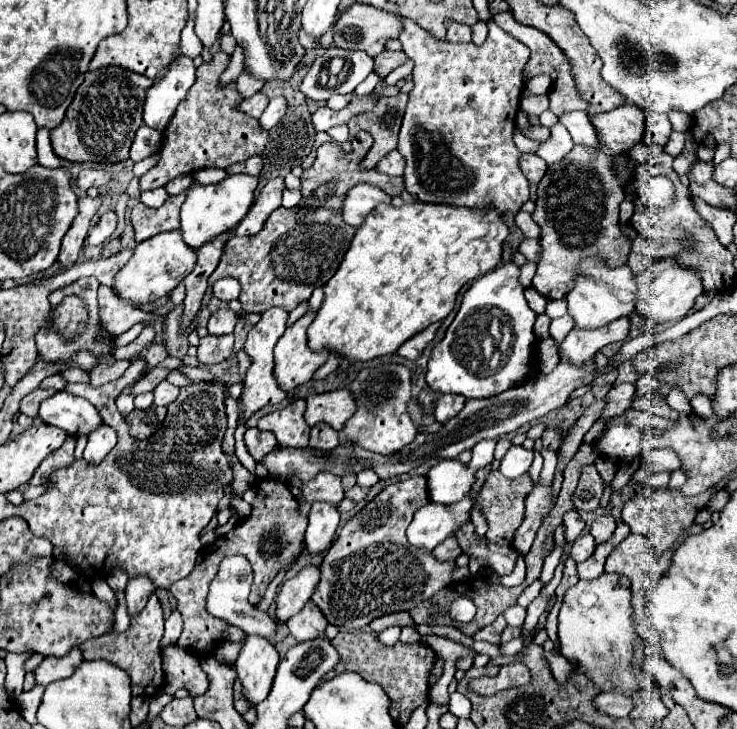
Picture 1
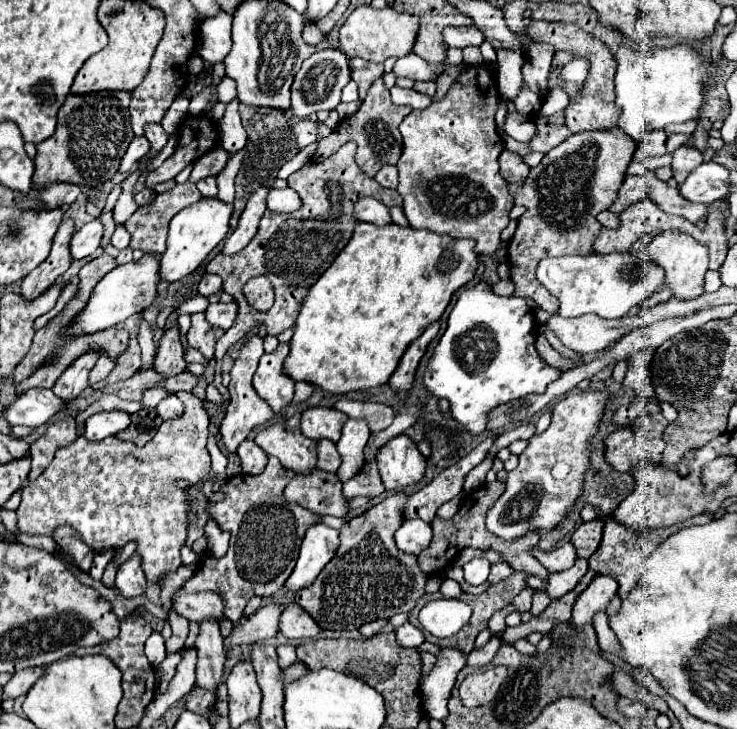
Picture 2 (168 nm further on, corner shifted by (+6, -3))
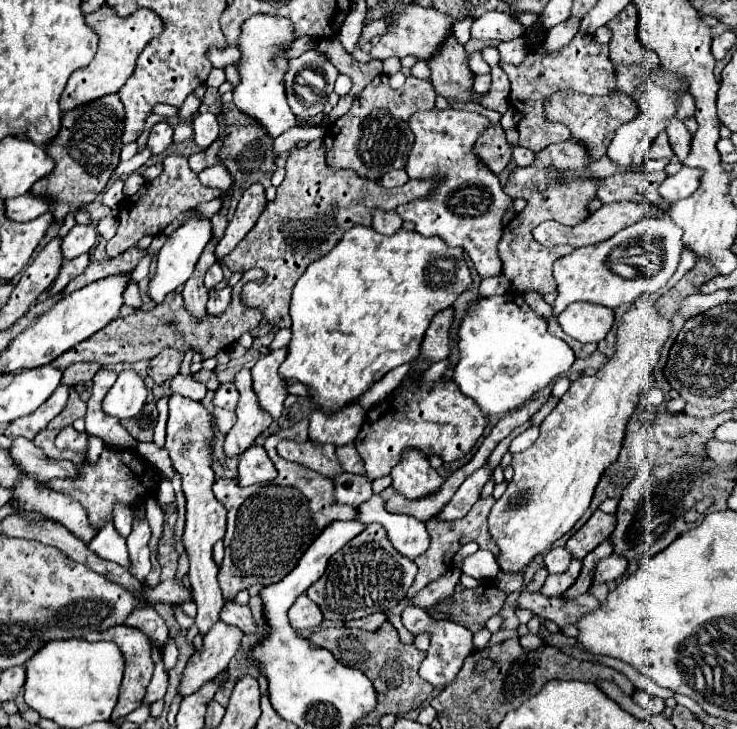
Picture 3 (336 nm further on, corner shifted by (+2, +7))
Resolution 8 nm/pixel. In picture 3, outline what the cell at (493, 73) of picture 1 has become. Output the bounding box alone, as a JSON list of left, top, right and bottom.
[395,108,511,278]

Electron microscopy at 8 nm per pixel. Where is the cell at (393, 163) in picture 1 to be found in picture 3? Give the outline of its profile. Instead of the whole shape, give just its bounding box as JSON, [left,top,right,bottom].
[379,170,409,188]

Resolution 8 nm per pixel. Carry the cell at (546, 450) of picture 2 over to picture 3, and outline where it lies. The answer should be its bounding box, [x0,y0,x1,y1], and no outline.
[489,298,671,574]

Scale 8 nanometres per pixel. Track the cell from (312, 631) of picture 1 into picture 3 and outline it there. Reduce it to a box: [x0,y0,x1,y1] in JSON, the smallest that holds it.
[289,594,323,630]

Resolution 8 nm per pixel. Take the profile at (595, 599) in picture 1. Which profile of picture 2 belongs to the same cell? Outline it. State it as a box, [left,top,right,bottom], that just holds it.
[571,574,617,626]

